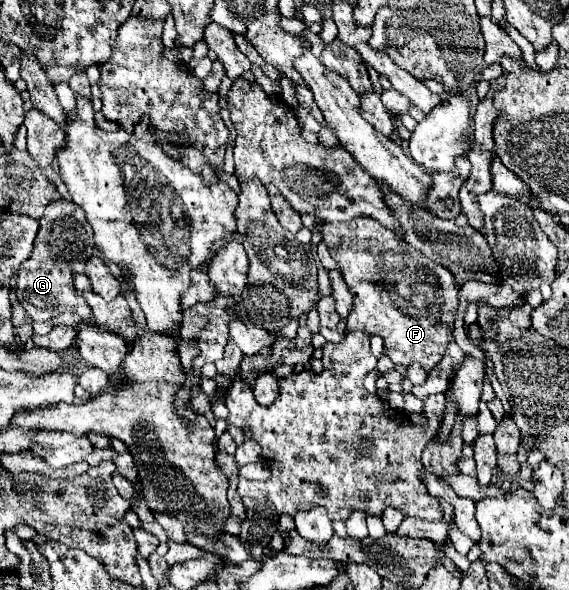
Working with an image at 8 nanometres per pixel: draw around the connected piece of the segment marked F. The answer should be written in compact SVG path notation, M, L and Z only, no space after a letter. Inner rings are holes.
M358 217L352 222L324 222L322 238L328 246L334 262L340 266L344 280L354 296L352 314L348 314L346 324L348 332L360 330L370 336L376 334L384 340L384 354L394 362L408 366L420 362L420 366L430 372L444 356L446 346L452 342L454 332L454 314L459 306L458 293L454 276L448 268L426 260L426 262L406 262L406 244L396 240L396 234L379 222L369 217Z

